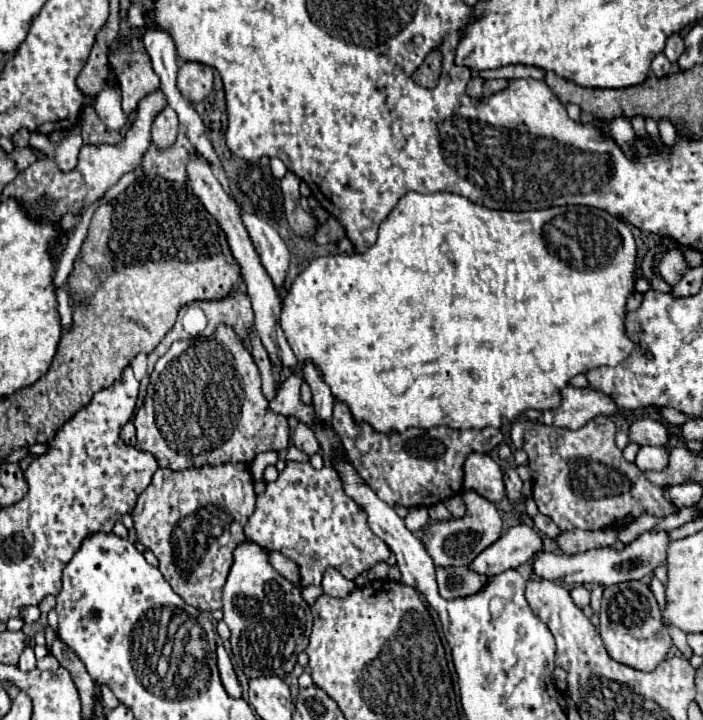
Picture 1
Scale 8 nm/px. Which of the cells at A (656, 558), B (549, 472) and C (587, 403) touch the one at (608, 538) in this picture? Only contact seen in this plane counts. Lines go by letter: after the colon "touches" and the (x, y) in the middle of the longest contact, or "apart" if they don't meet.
A: touches (588, 550)
B: touches (588, 530)
C: apart

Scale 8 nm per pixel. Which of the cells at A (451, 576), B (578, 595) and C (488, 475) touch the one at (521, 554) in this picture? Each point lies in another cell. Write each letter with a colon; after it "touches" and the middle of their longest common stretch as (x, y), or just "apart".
A: touches (477, 572)
B: apart
C: apart

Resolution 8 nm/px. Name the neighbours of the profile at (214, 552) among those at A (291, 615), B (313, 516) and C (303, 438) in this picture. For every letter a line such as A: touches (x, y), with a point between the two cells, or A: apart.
A: touches (229, 571)
B: touches (248, 520)
C: apart

